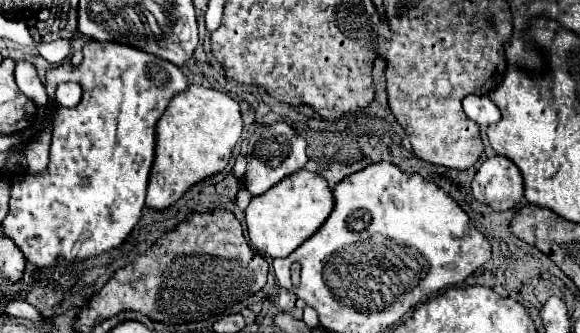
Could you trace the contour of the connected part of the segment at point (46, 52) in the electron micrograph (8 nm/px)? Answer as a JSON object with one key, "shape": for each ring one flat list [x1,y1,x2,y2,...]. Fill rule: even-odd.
{"shape":[[55,41,55,43,41,43,37,46,39,55,47,63,61,63,69,55,69,41]]}

